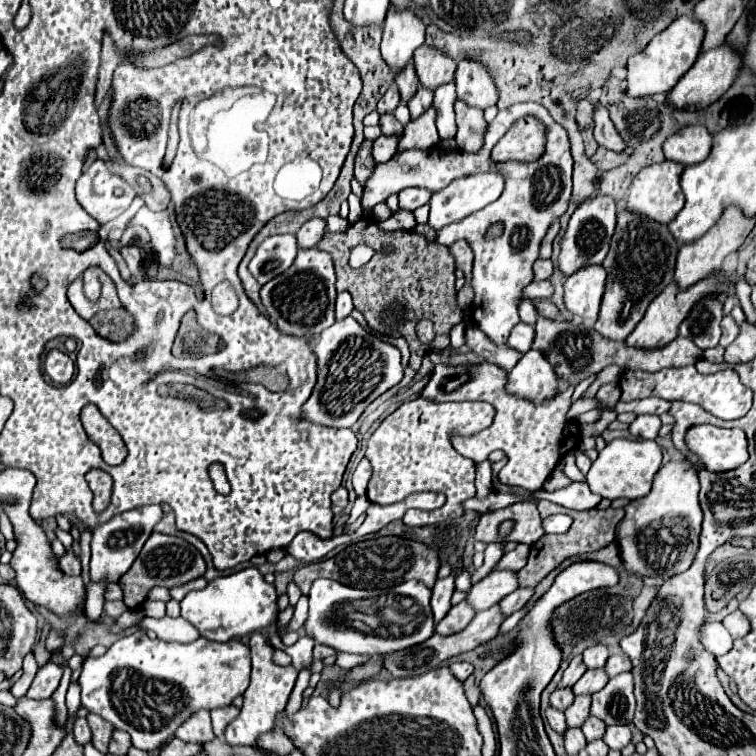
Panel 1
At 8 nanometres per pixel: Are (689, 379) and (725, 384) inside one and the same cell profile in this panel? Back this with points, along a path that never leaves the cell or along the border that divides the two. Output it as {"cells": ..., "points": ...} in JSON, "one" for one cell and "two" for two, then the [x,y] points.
{"cells":"one","points":[[695,383],[708,397]]}

